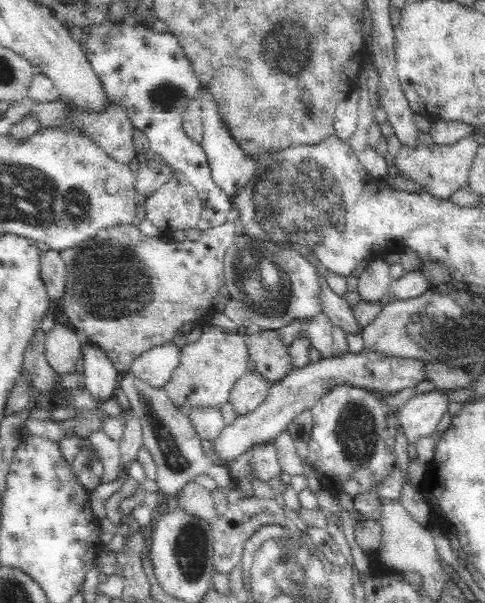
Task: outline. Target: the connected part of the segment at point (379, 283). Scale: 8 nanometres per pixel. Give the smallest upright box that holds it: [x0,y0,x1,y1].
[358,257,390,302]

